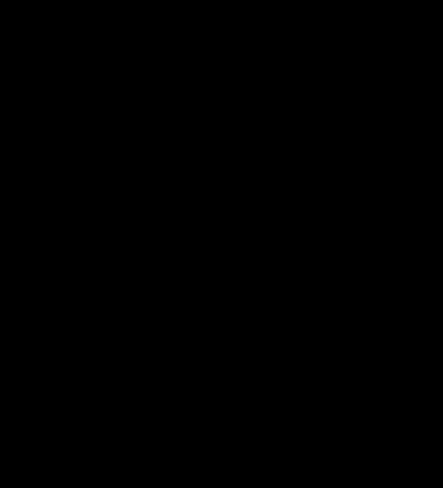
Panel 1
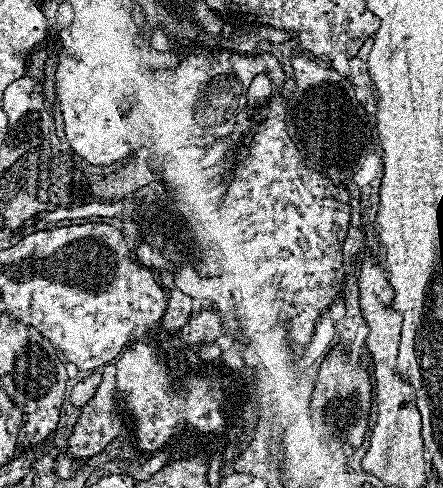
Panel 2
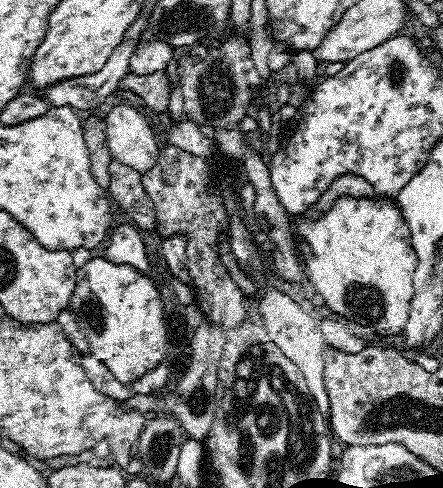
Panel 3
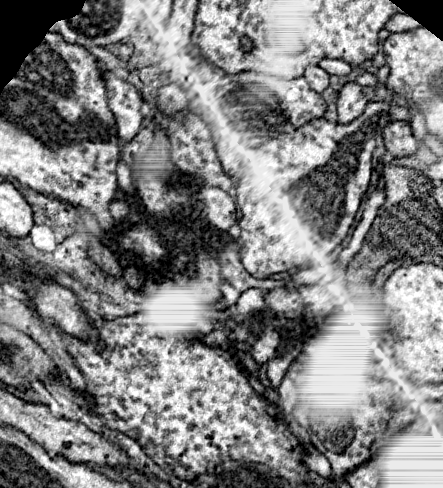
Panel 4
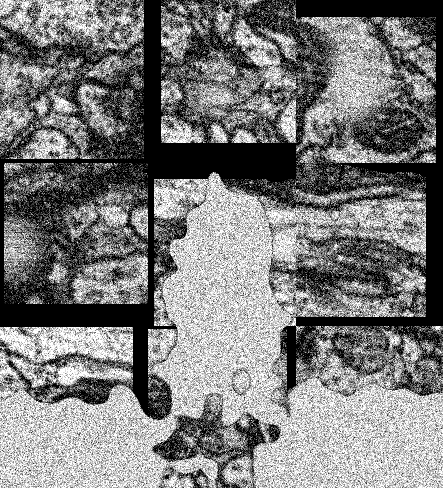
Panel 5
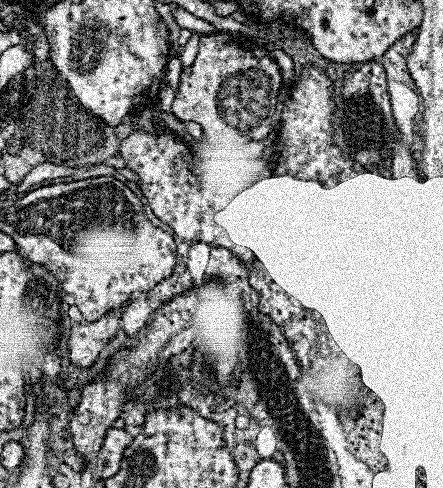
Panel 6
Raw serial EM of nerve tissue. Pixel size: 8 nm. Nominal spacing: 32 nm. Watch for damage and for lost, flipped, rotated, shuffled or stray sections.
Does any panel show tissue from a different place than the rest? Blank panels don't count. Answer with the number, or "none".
3

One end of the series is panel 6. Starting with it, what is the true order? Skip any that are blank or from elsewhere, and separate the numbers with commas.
6, 5, 4, 2

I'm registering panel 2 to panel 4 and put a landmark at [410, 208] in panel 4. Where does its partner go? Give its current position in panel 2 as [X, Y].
[32, 185]

